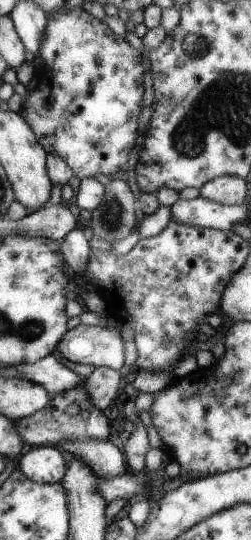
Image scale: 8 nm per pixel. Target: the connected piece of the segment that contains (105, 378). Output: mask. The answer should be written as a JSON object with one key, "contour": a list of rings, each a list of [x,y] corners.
{"contour":[[[97,366],[83,384],[90,402],[103,412],[119,391],[119,383],[121,383],[119,370]]]}

